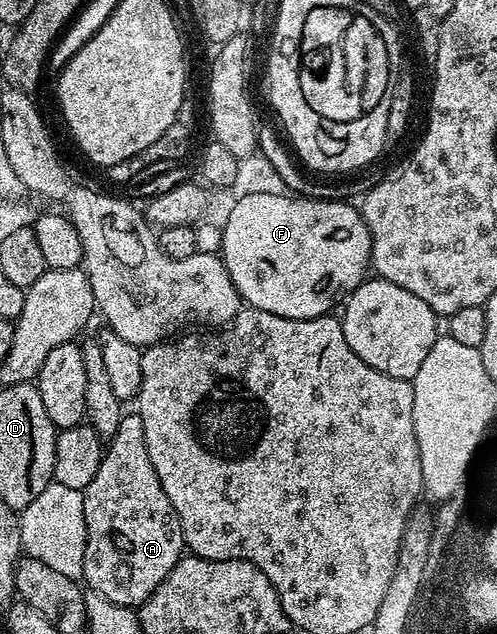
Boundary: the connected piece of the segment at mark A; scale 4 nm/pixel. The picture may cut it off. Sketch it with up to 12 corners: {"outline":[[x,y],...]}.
{"outline":[[123,414],[82,492],[85,586],[133,609],[182,526]]}

